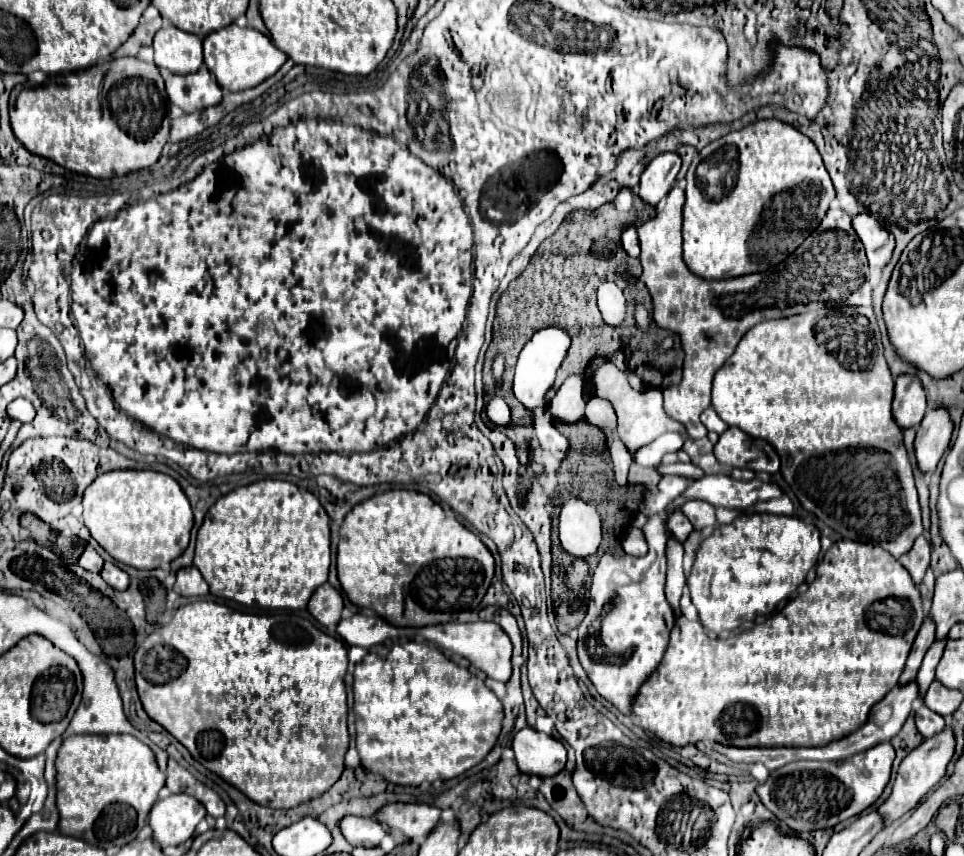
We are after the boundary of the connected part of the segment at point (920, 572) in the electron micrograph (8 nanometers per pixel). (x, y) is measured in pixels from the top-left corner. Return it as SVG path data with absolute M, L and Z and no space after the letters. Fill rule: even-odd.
M919 536L915 540L911 552L907 552L907 556L903 556L903 560L899 560L905 566L905 570L911 574L911 578L917 586L923 582L923 576L929 570L929 560L931 560L929 552L931 552L929 540L925 536Z

